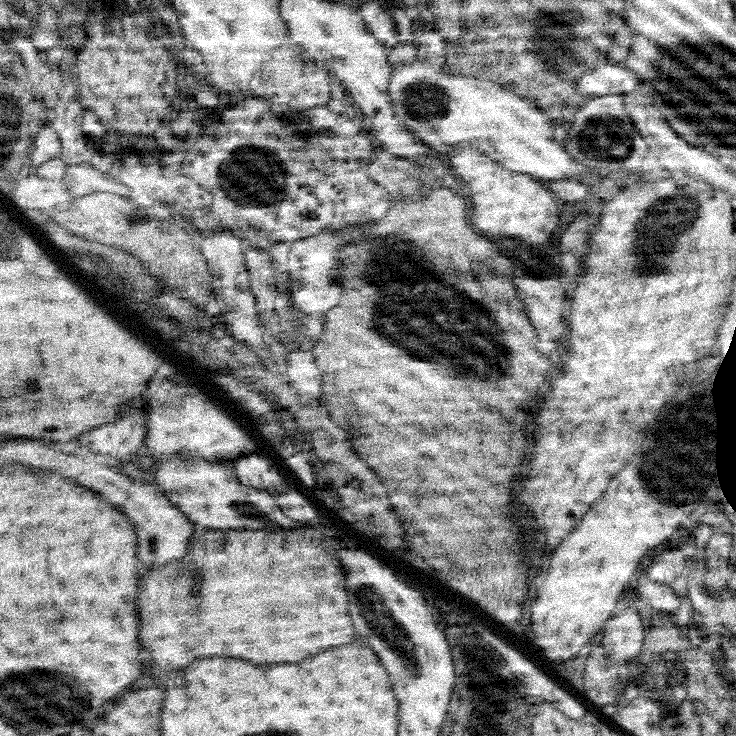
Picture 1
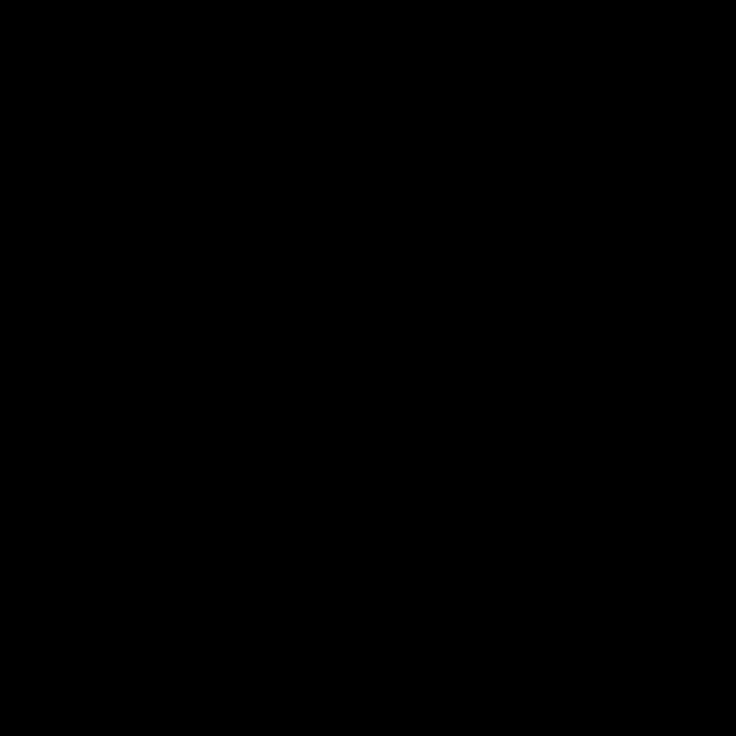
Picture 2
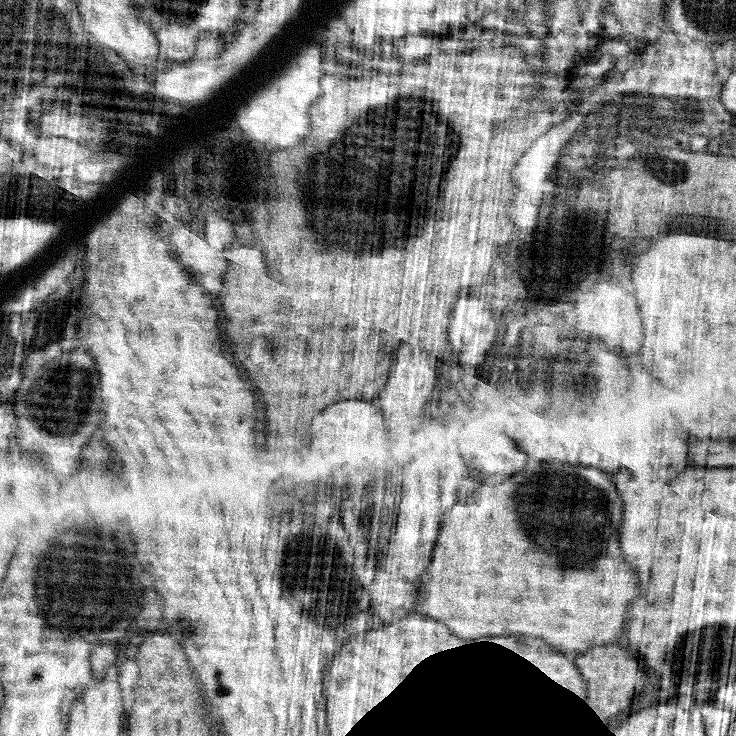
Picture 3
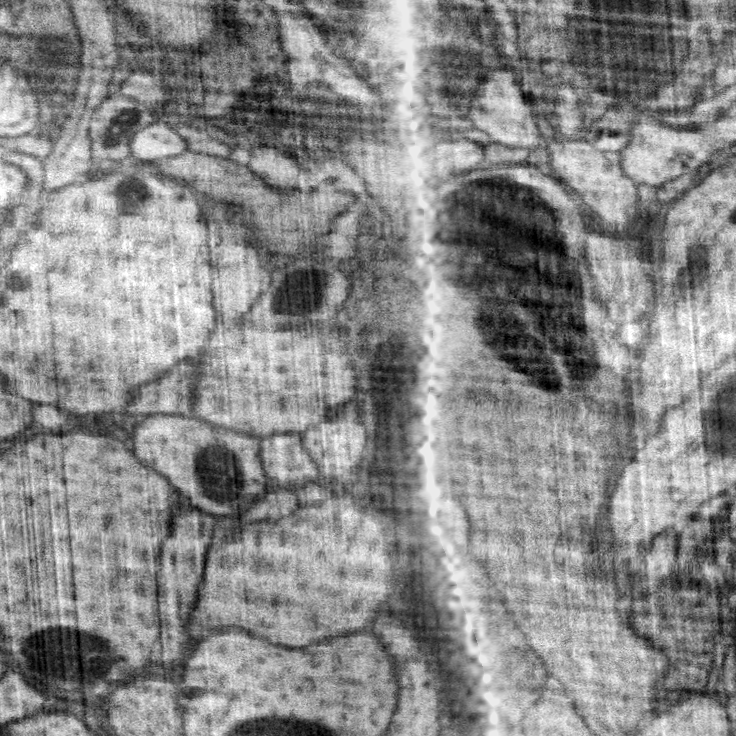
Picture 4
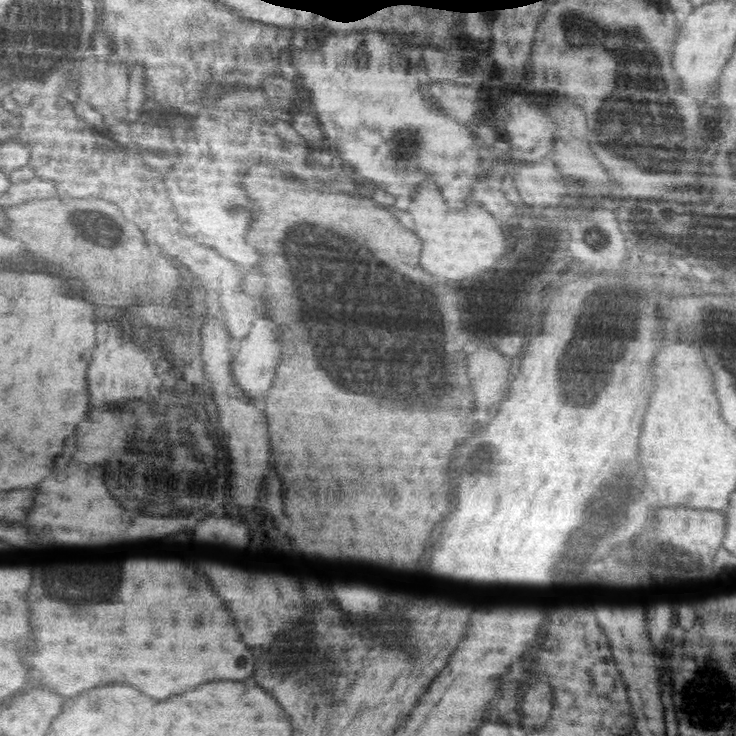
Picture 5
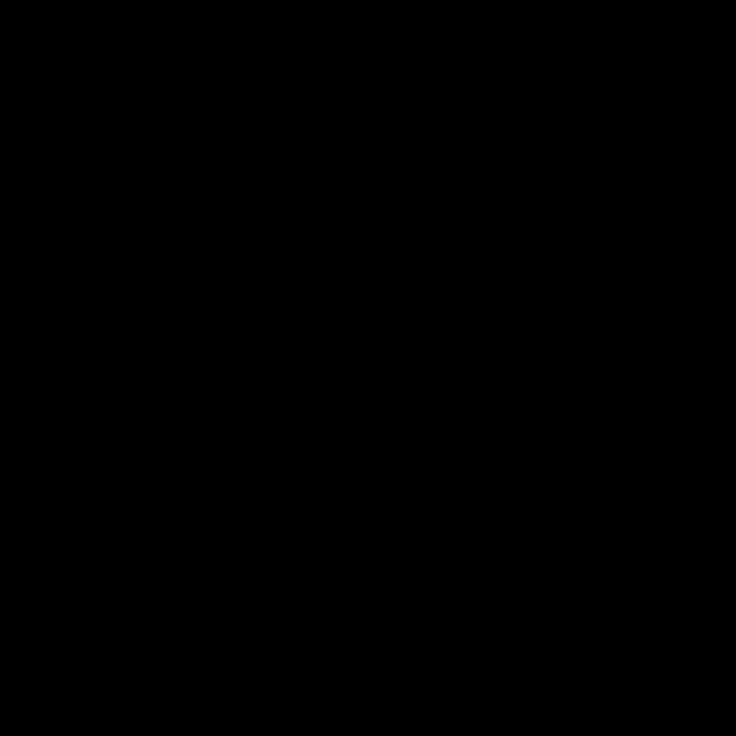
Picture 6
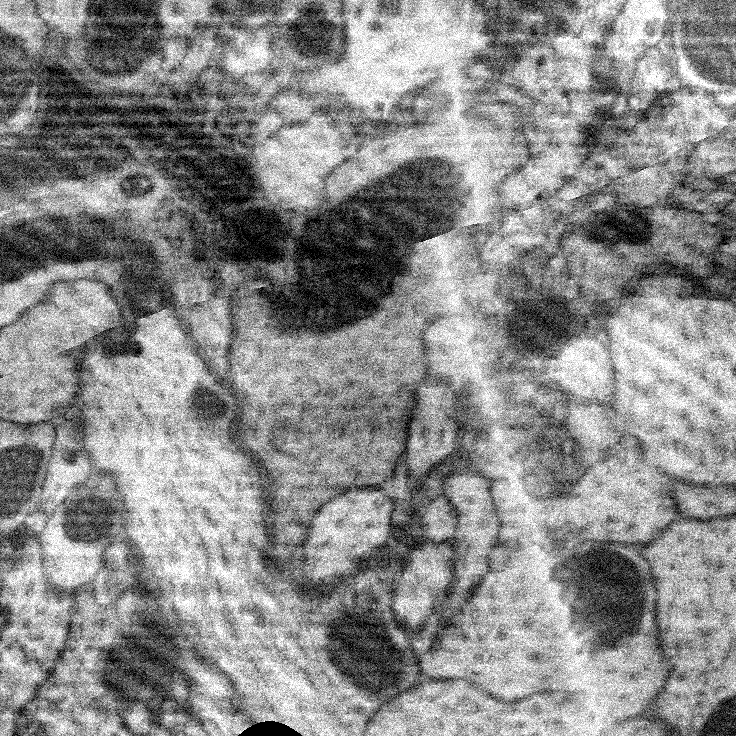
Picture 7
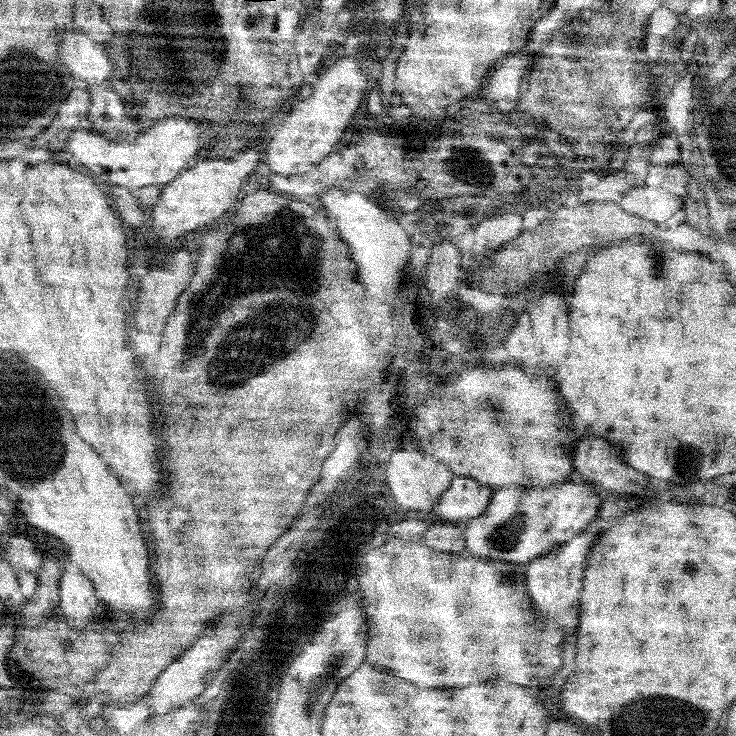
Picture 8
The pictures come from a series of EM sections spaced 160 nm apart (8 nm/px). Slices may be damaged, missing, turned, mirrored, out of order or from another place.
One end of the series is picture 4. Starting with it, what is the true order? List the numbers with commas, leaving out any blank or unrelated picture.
4, 8, 1, 5, 7, 3

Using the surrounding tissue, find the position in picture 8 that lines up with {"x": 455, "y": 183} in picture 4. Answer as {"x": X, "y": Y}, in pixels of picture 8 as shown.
{"x": 322, "y": 216}

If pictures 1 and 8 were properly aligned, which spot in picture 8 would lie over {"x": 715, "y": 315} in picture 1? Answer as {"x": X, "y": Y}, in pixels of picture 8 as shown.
{"x": 3, "y": 306}

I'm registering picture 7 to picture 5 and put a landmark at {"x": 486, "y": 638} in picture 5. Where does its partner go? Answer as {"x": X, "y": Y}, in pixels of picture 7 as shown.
{"x": 176, "y": 633}

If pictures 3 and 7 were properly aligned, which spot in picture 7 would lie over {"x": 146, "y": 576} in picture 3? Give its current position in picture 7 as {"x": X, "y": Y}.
{"x": 194, "y": 660}

